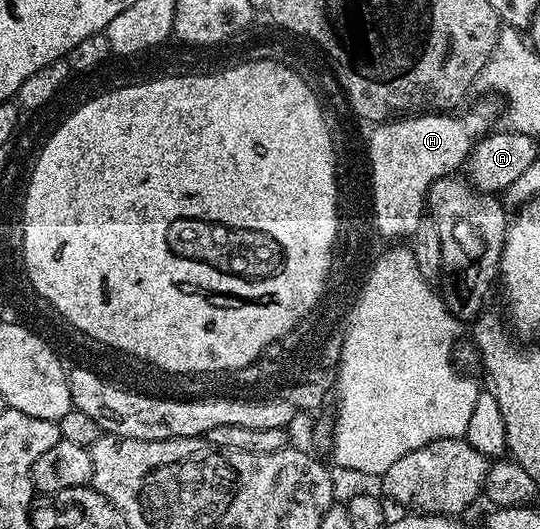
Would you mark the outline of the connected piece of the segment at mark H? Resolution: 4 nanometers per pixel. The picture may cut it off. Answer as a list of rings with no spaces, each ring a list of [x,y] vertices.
[[[479,104],[475,110],[464,116],[463,120],[459,116],[451,116],[455,114],[411,114],[406,118],[395,118],[390,122],[383,122],[378,125],[379,128],[375,133],[370,133],[369,136],[369,204],[373,209],[373,228],[380,232],[385,239],[391,240],[387,242],[399,242],[404,238],[410,238],[414,236],[417,226],[425,219],[425,209],[427,206],[427,191],[431,188],[431,184],[435,180],[439,180],[442,176],[450,176],[456,171],[455,168],[460,167],[461,162],[466,161],[469,155],[469,140],[467,144],[467,132],[479,132],[475,134],[483,134],[492,127],[491,118],[495,112],[495,108],[491,104]]]

